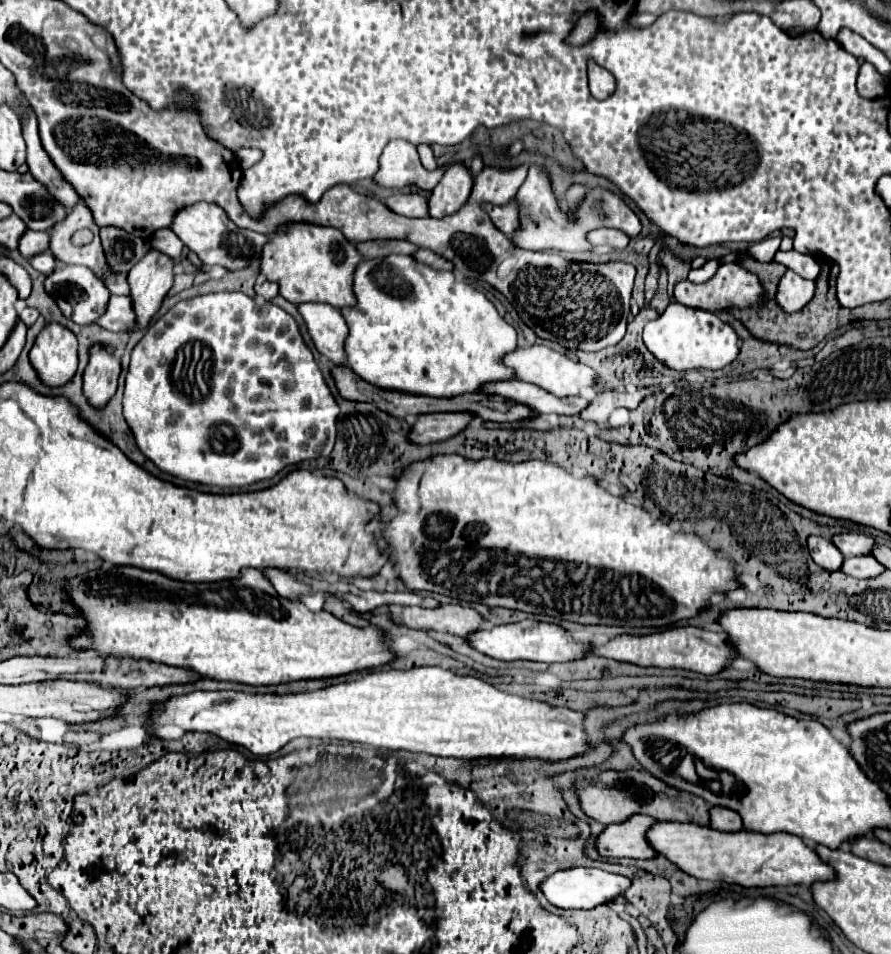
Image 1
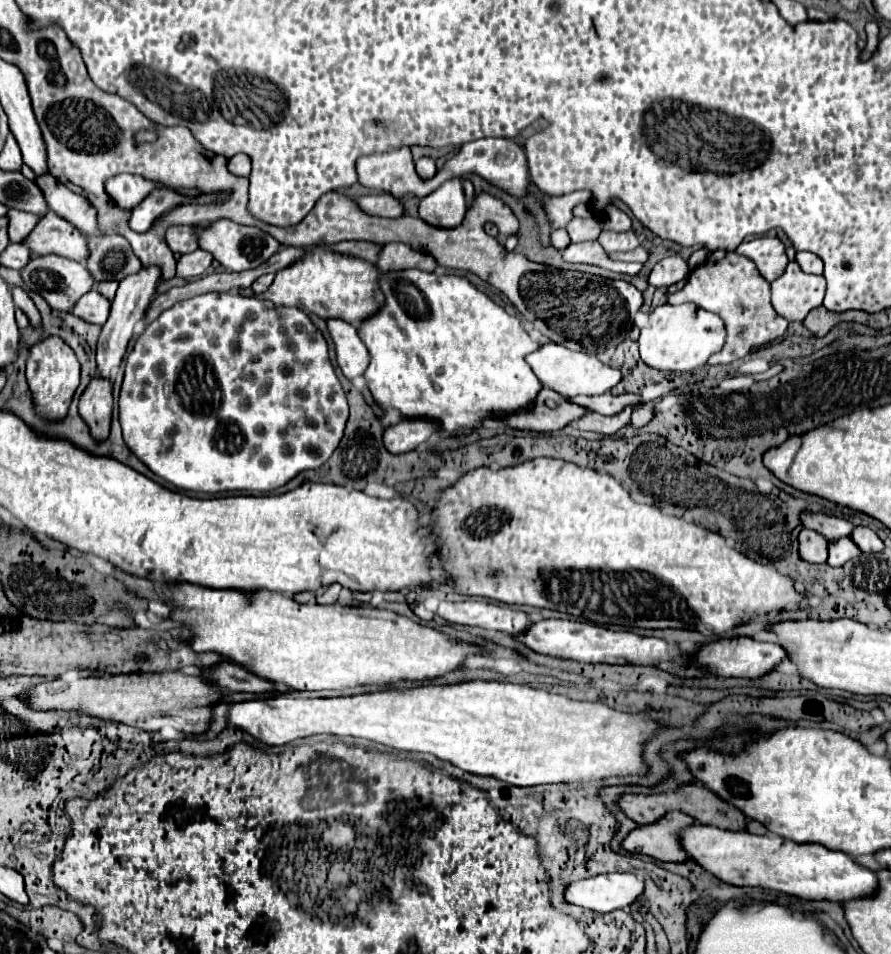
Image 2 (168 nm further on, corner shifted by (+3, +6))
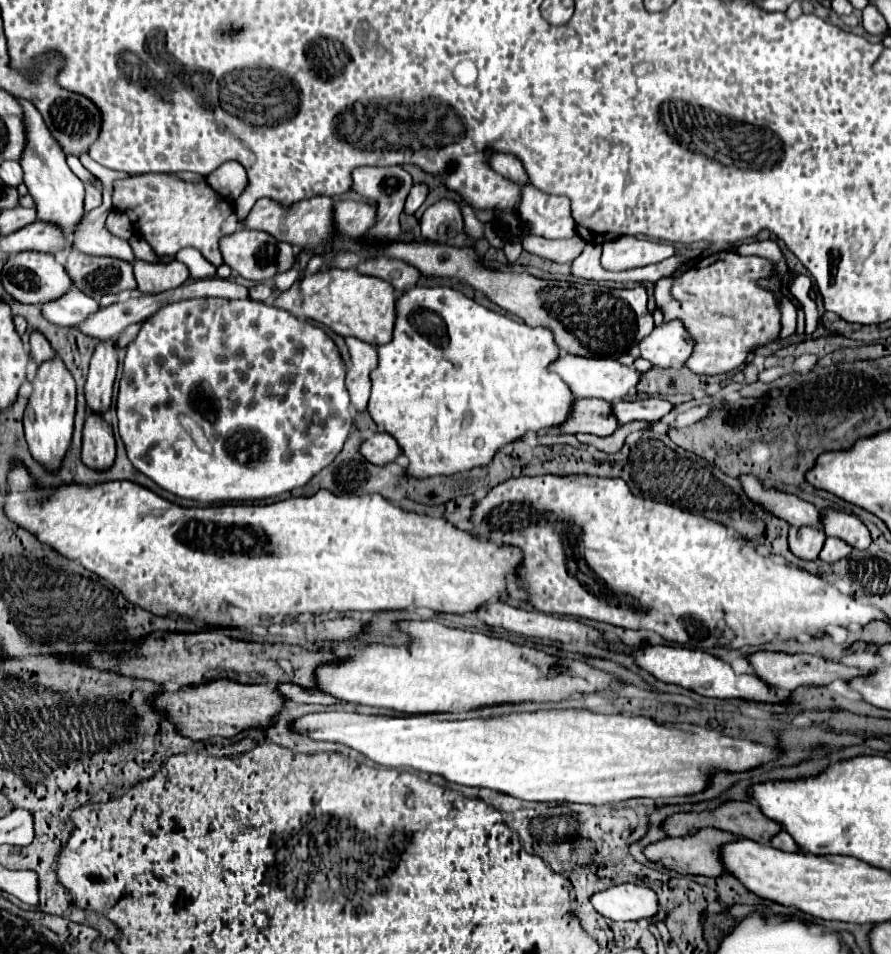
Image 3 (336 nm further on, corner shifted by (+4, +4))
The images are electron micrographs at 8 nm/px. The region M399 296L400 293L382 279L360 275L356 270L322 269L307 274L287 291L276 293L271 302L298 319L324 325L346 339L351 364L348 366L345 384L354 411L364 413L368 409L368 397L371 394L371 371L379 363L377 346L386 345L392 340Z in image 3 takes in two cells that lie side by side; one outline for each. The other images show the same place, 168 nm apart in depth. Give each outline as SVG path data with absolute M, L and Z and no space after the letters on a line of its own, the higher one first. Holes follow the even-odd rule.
M328 269L307 274L287 290L276 293L272 304L302 320L326 326L344 338L354 337L374 346L392 340L400 293L382 279L363 276L356 270Z
M354 337L345 339L351 357L345 379L346 388L354 411L364 413L368 409L368 397L371 394L371 371L374 371L379 363L377 346Z

